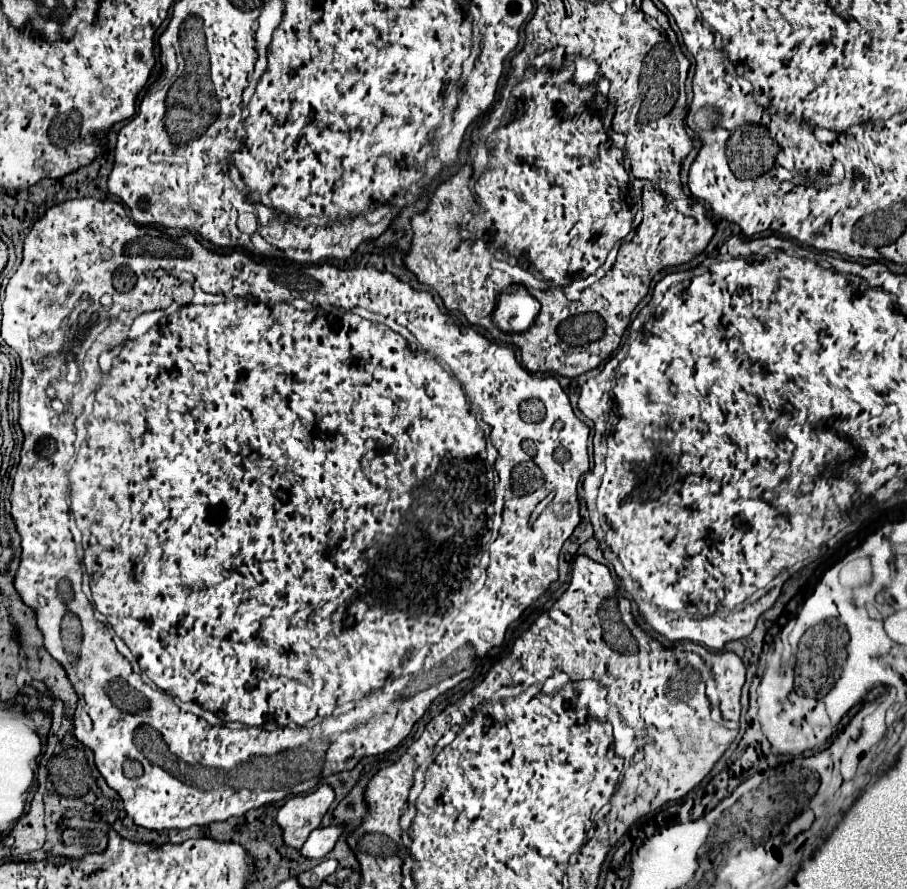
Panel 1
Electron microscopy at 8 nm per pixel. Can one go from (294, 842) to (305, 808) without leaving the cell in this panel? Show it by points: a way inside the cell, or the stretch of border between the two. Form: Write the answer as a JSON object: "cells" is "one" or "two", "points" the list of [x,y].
{"cells":"one","points":[[290,814]]}

